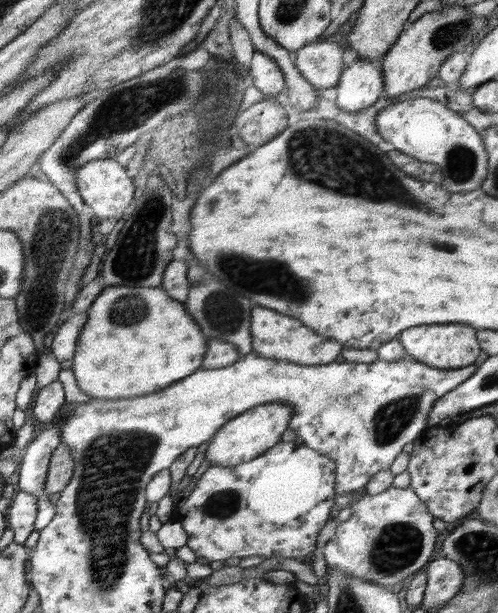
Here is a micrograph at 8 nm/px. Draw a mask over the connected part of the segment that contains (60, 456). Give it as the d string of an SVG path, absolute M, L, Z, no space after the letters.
M61 443L51 456L43 491L48 495L61 492L72 479L74 471L73 453Z

